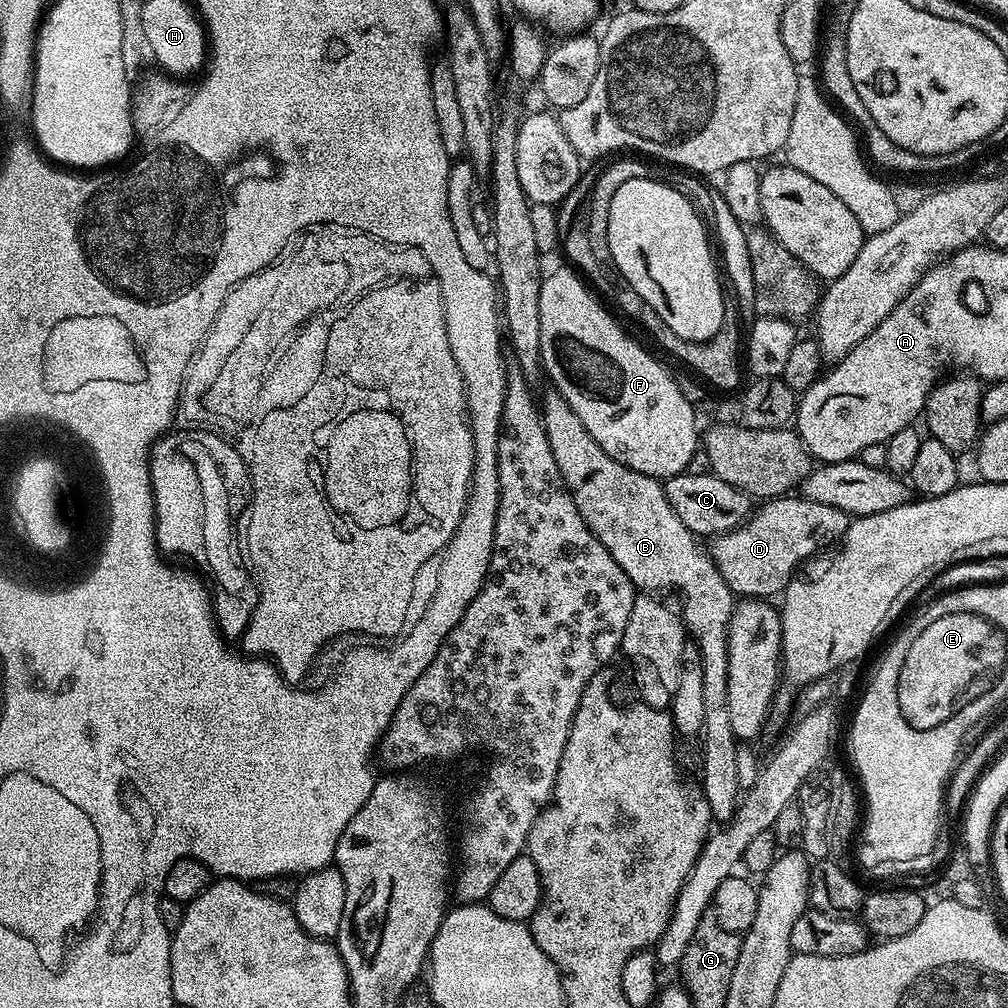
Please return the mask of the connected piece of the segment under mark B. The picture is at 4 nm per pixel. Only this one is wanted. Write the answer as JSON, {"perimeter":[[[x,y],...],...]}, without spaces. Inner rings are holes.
{"perimeter":[[[548,390],[548,393],[539,401],[540,416],[544,420],[544,429],[546,430],[546,438],[550,438],[550,451],[554,454],[554,462],[558,462],[558,470],[562,474],[564,484],[572,493],[574,498],[574,506],[578,506],[578,510],[582,514],[582,518],[586,522],[586,526],[598,538],[598,542],[602,542],[602,546],[606,546],[606,550],[610,550],[610,554],[614,558],[614,562],[618,562],[618,566],[622,566],[622,570],[626,574],[626,578],[630,578],[633,589],[643,590],[648,594],[656,594],[659,588],[677,588],[680,591],[680,600],[684,603],[682,607],[682,619],[687,635],[690,637],[691,643],[696,645],[696,649],[700,652],[702,658],[702,683],[704,684],[706,714],[704,715],[704,730],[699,737],[698,743],[700,748],[700,776],[698,787],[703,792],[706,802],[712,811],[712,819],[716,822],[727,822],[735,814],[737,805],[741,801],[742,791],[738,786],[737,779],[737,745],[738,741],[732,729],[730,722],[730,713],[728,711],[728,687],[726,686],[726,666],[728,665],[728,627],[730,626],[730,618],[732,617],[732,609],[734,607],[734,594],[730,590],[730,586],[726,586],[726,578],[722,578],[722,574],[718,570],[718,566],[712,561],[711,551],[707,547],[704,548],[701,541],[690,530],[686,530],[686,526],[682,526],[682,521],[678,519],[678,514],[674,514],[674,510],[670,506],[670,502],[666,502],[666,494],[664,493],[664,485],[657,477],[647,476],[638,470],[630,470],[630,466],[626,466],[622,462],[618,462],[614,458],[610,458],[606,454],[606,450],[602,450],[602,446],[598,446],[598,442],[594,442],[594,438],[590,438],[590,434],[586,430],[586,426],[582,426],[582,418],[578,418],[578,414],[574,414],[574,410],[570,410],[570,406],[566,402],[566,398],[562,398],[562,394],[555,390]]]}

